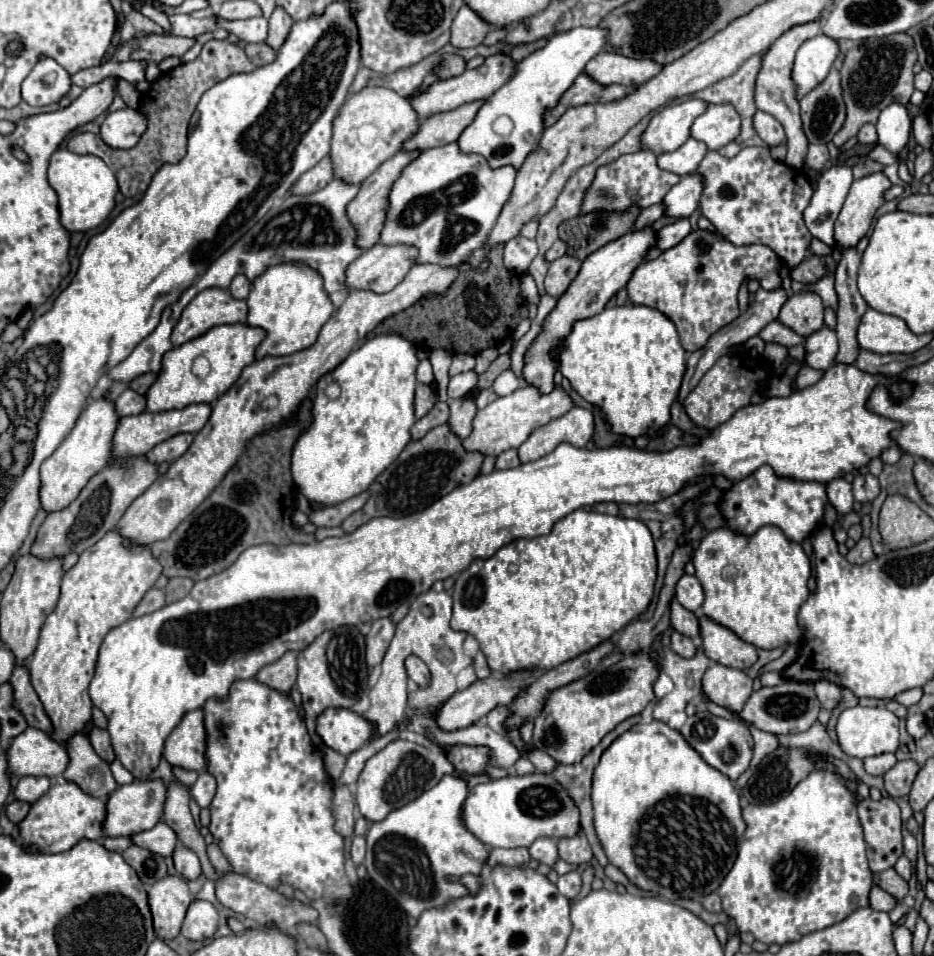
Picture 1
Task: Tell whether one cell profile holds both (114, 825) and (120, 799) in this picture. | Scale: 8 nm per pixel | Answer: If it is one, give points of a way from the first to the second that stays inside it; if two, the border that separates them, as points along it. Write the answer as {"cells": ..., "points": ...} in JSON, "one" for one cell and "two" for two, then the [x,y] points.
{"cells":"one","points":[[120,812]]}

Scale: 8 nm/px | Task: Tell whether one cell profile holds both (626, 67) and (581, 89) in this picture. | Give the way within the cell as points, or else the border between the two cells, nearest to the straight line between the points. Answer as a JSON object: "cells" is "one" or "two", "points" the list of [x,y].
{"cells":"two","points":[[583,73],[586,73],[586,76],[589,76],[592,80],[597,81],[598,84],[605,85],[605,87],[611,85],[631,87]]}

